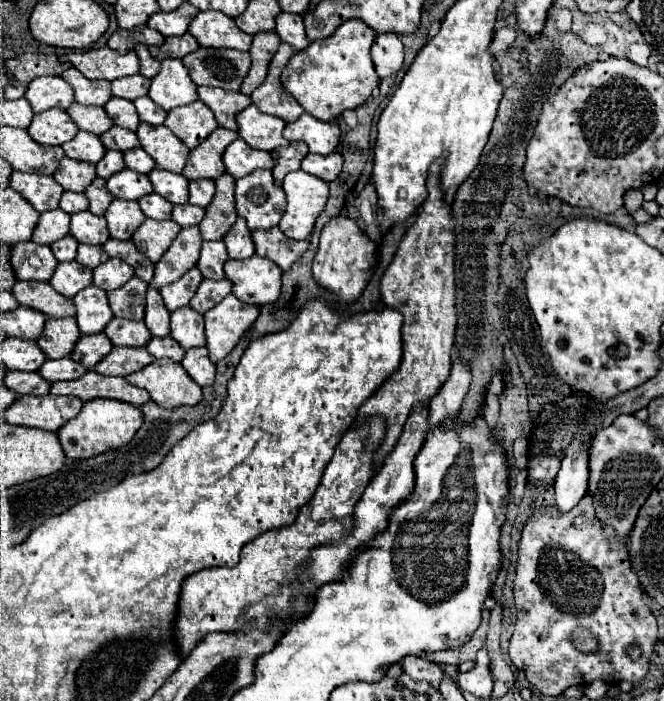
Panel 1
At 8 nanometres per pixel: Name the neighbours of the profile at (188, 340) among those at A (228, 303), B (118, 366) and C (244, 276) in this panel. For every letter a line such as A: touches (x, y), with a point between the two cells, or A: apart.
A: touches (204, 329)
B: apart
C: apart

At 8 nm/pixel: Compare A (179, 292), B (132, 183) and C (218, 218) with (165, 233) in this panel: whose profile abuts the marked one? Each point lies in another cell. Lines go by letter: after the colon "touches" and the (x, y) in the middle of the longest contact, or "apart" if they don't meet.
A: apart
B: apart
C: apart

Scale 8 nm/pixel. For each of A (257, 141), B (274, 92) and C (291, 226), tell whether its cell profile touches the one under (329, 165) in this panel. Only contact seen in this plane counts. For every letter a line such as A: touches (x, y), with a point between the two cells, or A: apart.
A: apart
B: apart
C: touches (314, 175)

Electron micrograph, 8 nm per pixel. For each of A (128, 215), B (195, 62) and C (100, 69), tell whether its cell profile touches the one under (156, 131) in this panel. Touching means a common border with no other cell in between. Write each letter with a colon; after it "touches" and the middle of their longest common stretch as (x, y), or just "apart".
A: apart
B: apart
C: apart

